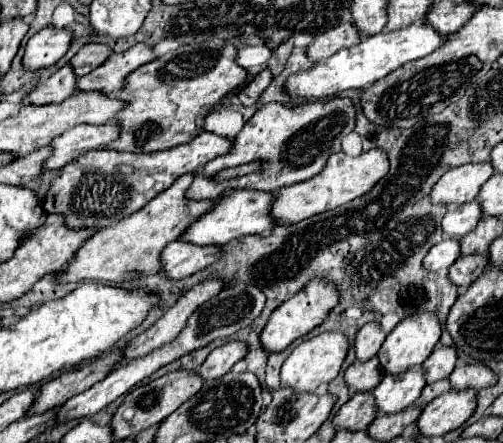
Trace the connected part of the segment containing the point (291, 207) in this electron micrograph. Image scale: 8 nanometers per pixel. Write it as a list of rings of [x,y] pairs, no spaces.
[[[378,147],[364,151],[358,157],[346,155],[344,151],[334,153],[334,157],[330,157],[330,161],[322,169],[322,173],[318,173],[316,177],[312,177],[308,181],[302,181],[302,183],[296,183],[296,185],[290,185],[290,187],[284,187],[278,191],[278,197],[272,205],[274,219],[278,221],[278,225],[286,223],[286,221],[296,223],[304,217],[312,217],[322,211],[336,209],[340,205],[368,193],[388,173],[388,169],[390,169],[388,153]]]

